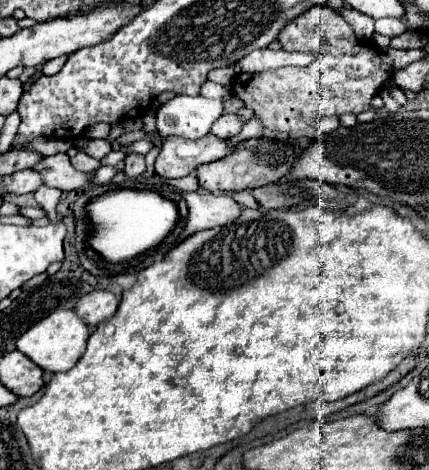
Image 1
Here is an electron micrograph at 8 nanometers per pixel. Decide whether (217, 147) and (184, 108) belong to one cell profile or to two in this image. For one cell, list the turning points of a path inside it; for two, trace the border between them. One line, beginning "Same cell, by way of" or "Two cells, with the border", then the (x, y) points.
Two cells, with the border (162, 140), (167, 138), (168, 136), (179, 136), (182, 138), (189, 138), (190, 140), (197, 140), (211, 133)

